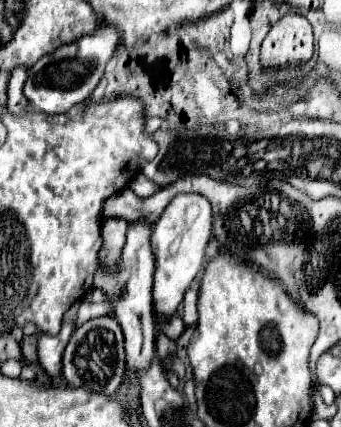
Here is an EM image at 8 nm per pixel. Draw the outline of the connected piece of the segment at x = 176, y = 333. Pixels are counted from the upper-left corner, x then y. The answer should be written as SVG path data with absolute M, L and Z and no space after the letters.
M169 320L169 324L165 326L165 334L171 338L171 340L177 340L185 330L185 324L183 320Z

